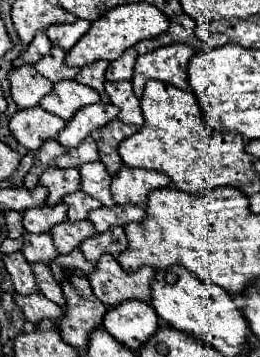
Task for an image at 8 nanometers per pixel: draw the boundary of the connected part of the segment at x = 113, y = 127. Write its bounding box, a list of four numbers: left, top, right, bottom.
[91,119,139,175]

